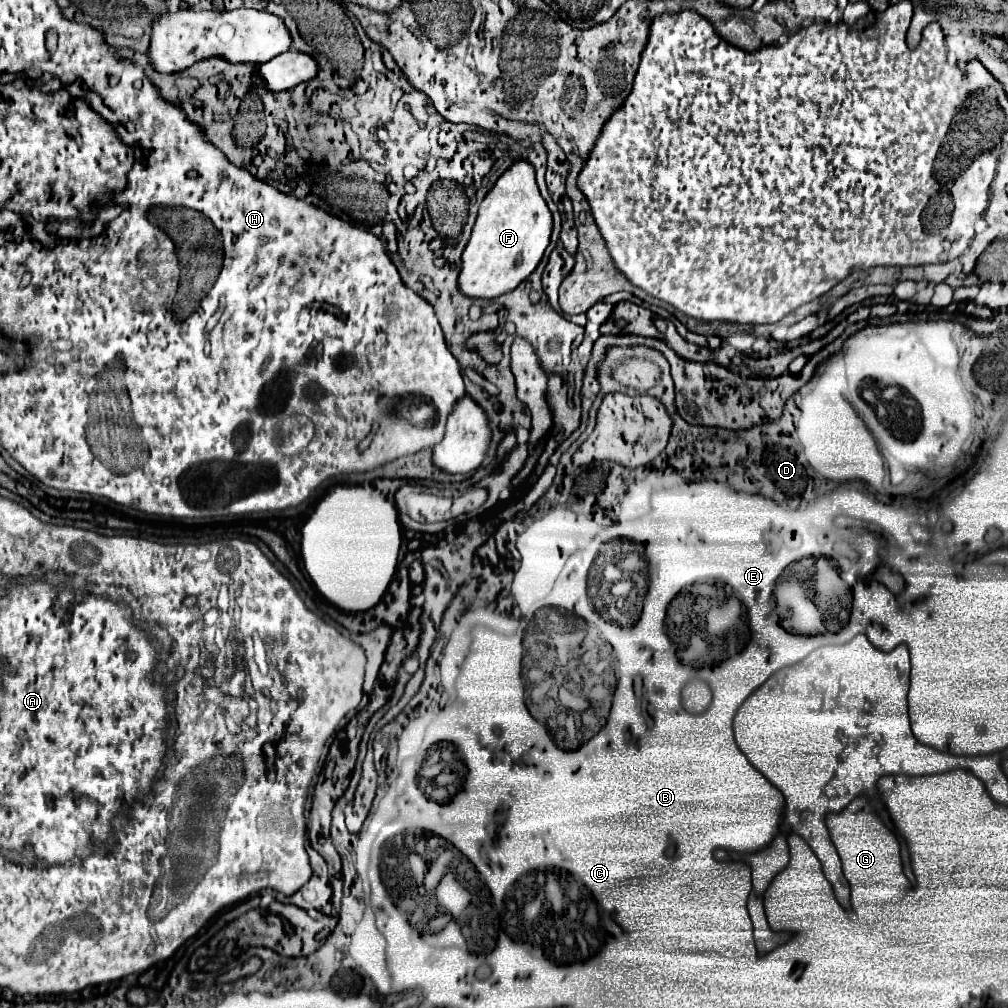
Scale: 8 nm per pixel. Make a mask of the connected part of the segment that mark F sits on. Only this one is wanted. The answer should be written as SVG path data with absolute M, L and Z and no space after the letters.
M515 160L479 204L477 222L463 250L459 288L471 298L497 298L519 286L539 264L549 244L553 218L539 194L535 168L529 160Z

